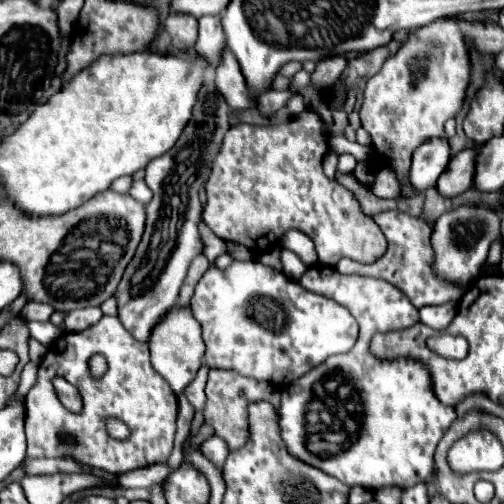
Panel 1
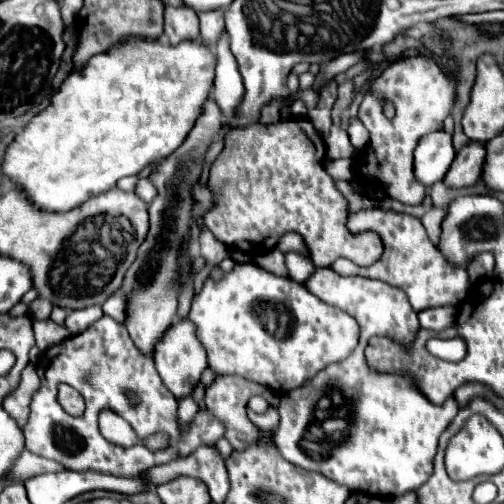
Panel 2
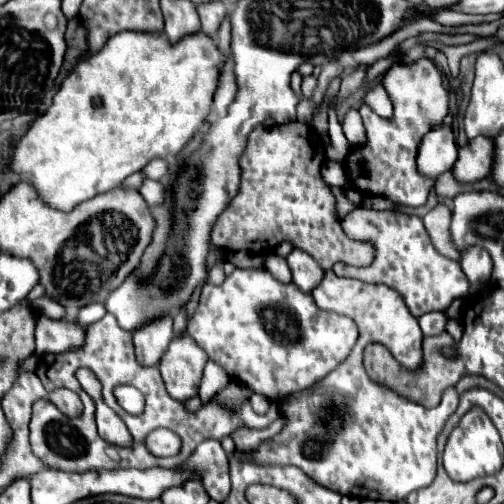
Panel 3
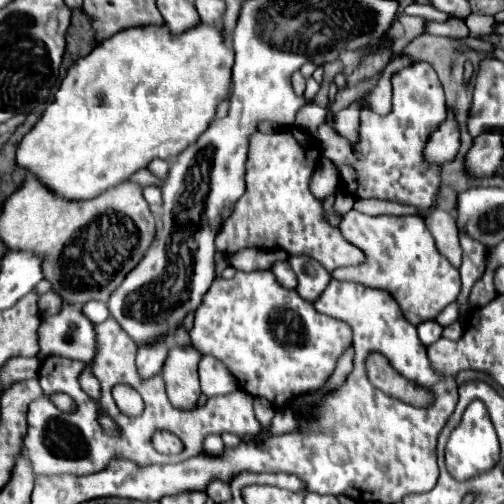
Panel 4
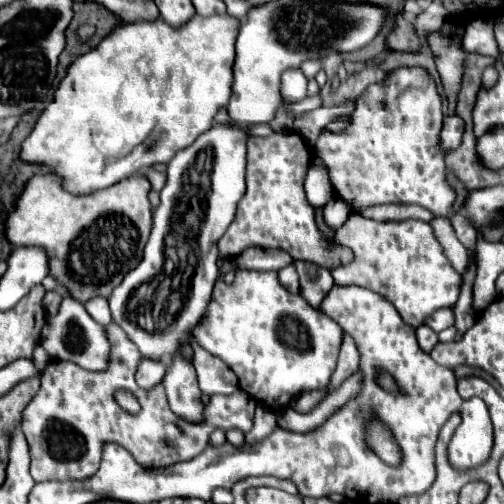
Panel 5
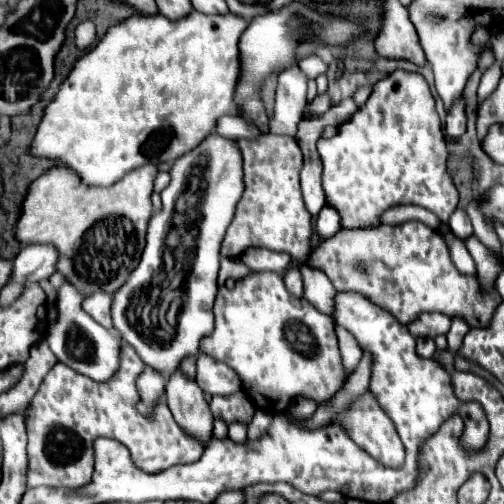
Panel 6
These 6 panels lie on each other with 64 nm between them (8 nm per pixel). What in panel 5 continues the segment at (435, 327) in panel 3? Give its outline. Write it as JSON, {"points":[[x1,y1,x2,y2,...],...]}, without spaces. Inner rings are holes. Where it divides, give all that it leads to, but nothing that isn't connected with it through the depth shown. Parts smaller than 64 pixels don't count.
{"points":[[420,326,420,328,416,328,416,336,418,336,418,344,420,344,420,348,426,350,426,352,430,352,430,350,434,348,434,344,438,342,438,334,432,332,432,328,424,328,424,326]]}

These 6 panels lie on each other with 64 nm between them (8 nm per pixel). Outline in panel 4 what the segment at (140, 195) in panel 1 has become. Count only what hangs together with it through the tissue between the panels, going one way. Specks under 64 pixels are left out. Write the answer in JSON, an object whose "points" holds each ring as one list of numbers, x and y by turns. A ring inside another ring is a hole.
{"points":[[146,186,144,198,150,206,162,206,162,190,158,186]]}

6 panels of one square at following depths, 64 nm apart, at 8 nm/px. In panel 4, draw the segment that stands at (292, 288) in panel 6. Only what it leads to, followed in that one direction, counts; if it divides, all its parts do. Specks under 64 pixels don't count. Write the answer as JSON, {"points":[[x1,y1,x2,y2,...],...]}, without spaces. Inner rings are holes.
{"points":[[280,262,280,264,272,264,272,272,274,276,280,280,280,284,284,288,296,288,296,276,288,262]]}

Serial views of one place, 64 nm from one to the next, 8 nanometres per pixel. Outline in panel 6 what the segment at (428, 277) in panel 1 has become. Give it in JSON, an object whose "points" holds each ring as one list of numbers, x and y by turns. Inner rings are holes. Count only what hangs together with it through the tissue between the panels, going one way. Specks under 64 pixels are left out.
{"points":[[420,222,356,230,342,228,312,252,310,266,324,270,338,292,354,290,366,294,390,310,402,324,410,324,424,312,442,312,464,316,472,328,486,326,500,304,496,288,482,294,476,276,464,276,456,270,442,236]]}

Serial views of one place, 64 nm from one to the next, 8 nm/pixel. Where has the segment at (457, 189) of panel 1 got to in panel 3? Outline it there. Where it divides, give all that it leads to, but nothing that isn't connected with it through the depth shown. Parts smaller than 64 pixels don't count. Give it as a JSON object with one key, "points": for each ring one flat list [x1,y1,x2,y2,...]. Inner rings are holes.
{"points":[[478,136,470,140,464,148,458,150,458,160,452,168,454,180,462,184,472,184,486,178,490,174,492,156,494,156,494,146,490,138]]}

